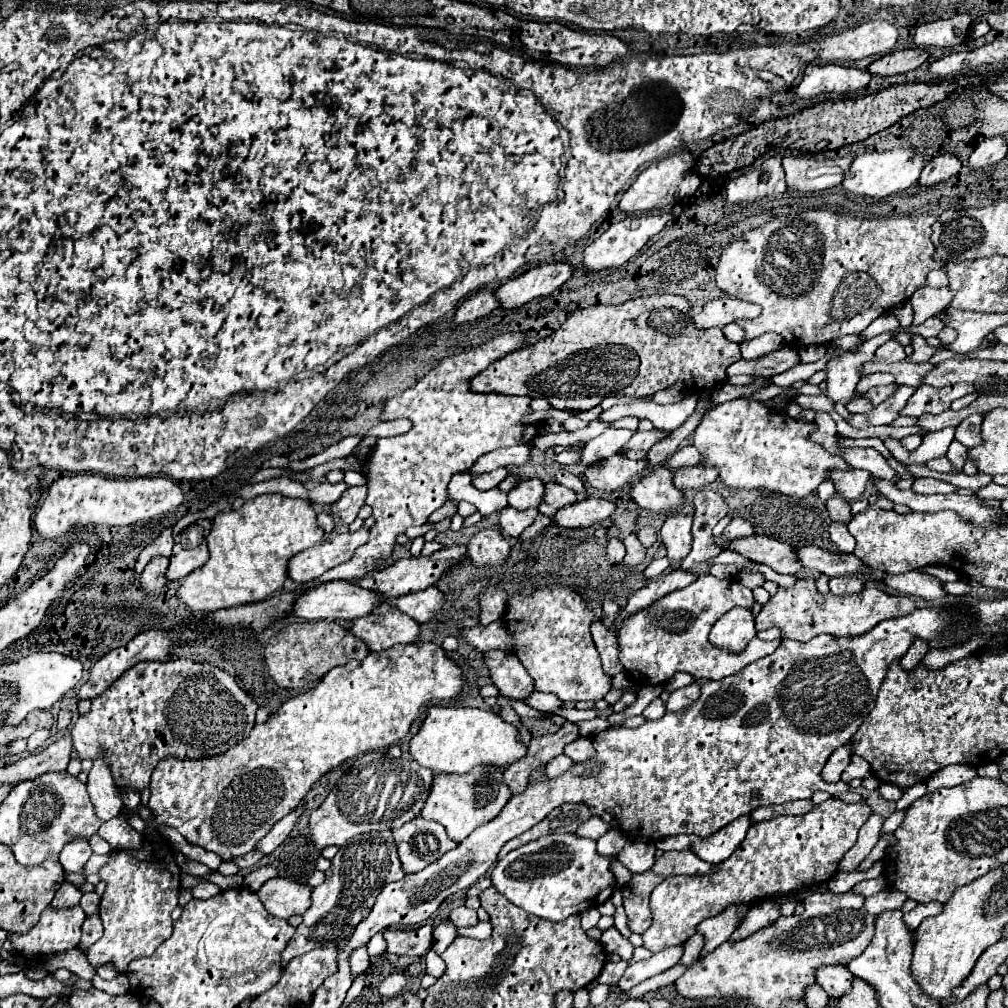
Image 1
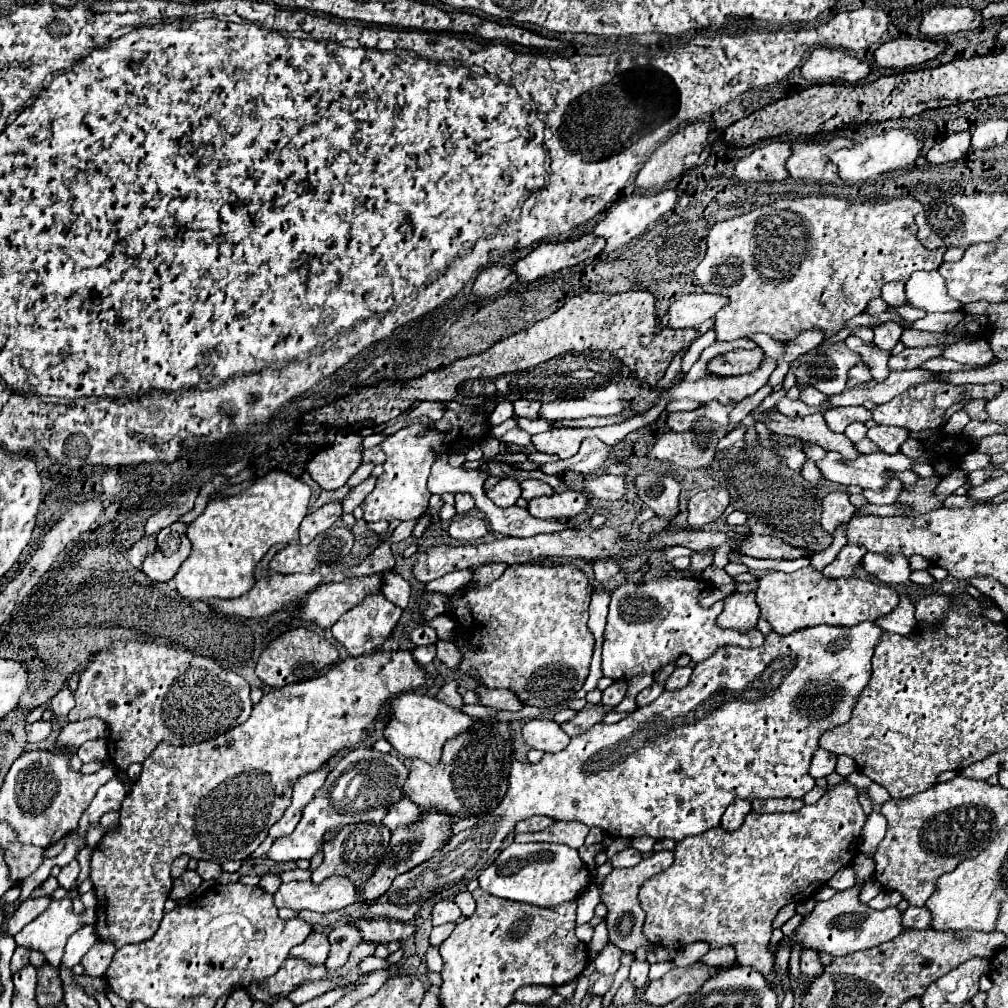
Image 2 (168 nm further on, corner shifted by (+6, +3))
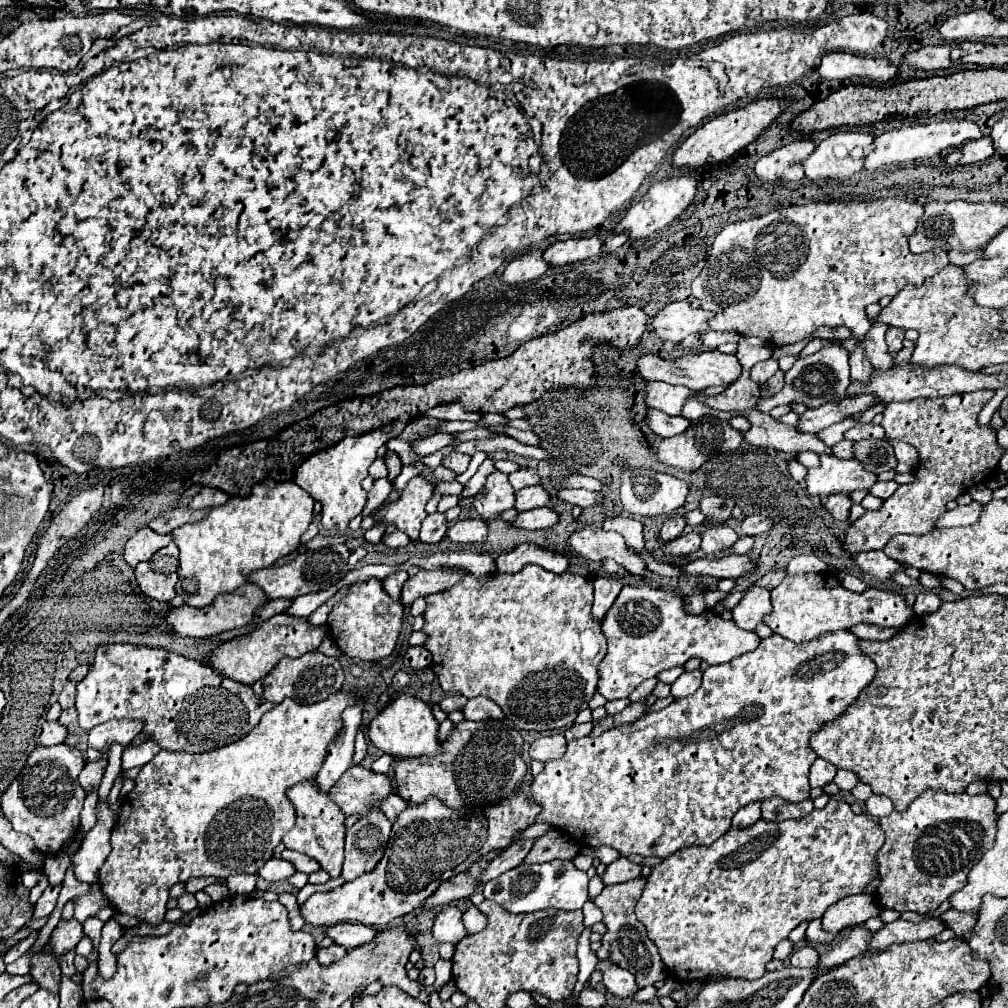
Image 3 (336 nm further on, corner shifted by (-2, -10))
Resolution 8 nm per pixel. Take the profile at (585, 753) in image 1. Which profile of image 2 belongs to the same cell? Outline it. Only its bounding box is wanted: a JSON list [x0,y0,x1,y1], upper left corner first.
[523,718,571,754]

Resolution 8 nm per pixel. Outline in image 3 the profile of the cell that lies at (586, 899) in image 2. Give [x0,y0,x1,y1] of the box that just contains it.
[573,929,597,997]

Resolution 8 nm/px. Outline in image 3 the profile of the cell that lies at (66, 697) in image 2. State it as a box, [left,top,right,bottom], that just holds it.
[59,681,77,709]

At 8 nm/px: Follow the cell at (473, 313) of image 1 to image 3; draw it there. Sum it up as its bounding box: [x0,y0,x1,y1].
[503,251,549,283]

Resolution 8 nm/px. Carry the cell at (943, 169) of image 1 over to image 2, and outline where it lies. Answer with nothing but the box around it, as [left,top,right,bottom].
[927,132,971,164]

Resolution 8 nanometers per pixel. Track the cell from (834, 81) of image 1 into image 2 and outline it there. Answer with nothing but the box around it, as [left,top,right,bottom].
[801,48,869,84]

